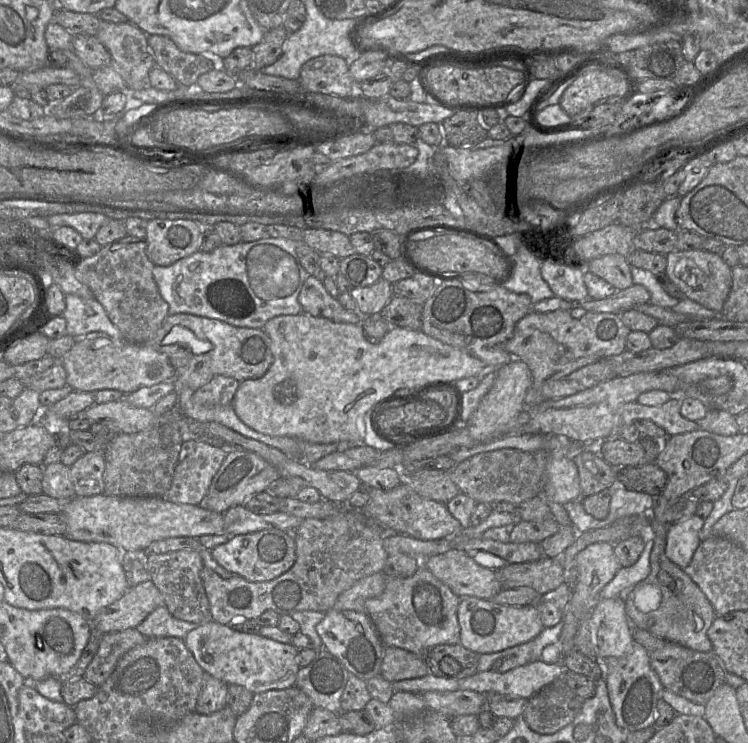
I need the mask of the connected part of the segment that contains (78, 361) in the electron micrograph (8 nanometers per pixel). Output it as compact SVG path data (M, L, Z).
M91 332L75 338L72 349L61 358L67 384L74 390L95 392L112 389L131 394L140 388L175 379L175 369L168 357L148 344L115 339L103 332Z

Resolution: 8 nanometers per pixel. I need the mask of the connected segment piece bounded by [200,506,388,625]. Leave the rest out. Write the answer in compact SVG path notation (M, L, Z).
M350 506L324 519L305 518L301 526L292 532L295 538L295 562L288 571L270 581L251 582L238 575L224 579L208 567L202 568L200 577L213 621L228 625L234 622L234 618L256 619L266 610L273 610L280 616L299 611L327 612L333 608L339 595L357 581L383 571L388 558L384 548L384 530L368 519L360 509Z

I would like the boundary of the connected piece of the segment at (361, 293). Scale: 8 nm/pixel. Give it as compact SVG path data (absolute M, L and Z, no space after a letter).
M380 278L366 287L356 287L350 292L362 316L379 315L393 297L392 284Z

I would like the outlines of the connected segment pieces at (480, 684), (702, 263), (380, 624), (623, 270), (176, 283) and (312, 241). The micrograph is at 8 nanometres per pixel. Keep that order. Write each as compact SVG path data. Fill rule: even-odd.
M536 660L504 673L477 672L459 680L459 689L528 699L541 688L562 677L565 671L561 662L547 664Z
M674 250L666 255L665 273L685 296L702 306L721 313L732 286L732 268L720 255L705 250Z
M420 567L416 573L407 578L398 578L393 576L387 576L385 581L385 589L381 595L375 598L368 599L365 602L365 613L369 616L373 622L380 640L385 647L397 647L414 653L417 656L423 656L427 649L440 644L459 644L460 641L460 627L458 623L458 605L460 597L452 592L452 590L438 580L429 570L424 567Z
M608 254L591 260L586 270L605 280L617 290L632 286L631 265L628 258L620 254Z
M283 237L241 241L234 245L222 244L210 252L199 250L170 266L156 265L153 277L161 296L169 305L169 314L187 313L237 327L264 329L265 324L274 317L302 312L298 296L310 274L301 265L296 248L297 242Z
M303 229L302 240L320 253L331 253L339 259L355 253L349 236L327 229Z

